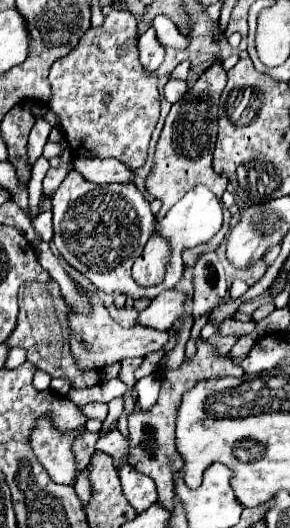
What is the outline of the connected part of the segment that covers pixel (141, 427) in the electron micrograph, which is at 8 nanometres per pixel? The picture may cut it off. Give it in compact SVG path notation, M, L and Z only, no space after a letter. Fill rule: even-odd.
M198 338L196 340L196 354L192 360L184 360L180 364L180 368L176 370L164 370L164 376L160 372L160 396L158 402L150 408L150 410L142 410L138 406L138 402L134 404L134 412L128 416L128 464L150 476L156 484L156 492L158 492L158 504L162 504L166 510L172 512L174 508L174 474L178 474L182 470L182 458L174 448L174 418L176 418L176 410L180 406L182 394L186 390L190 390L196 382L204 380L204 378L224 378L224 376L242 376L244 370L230 358L230 356L222 356L218 352L218 348L214 344L208 344L206 340Z

